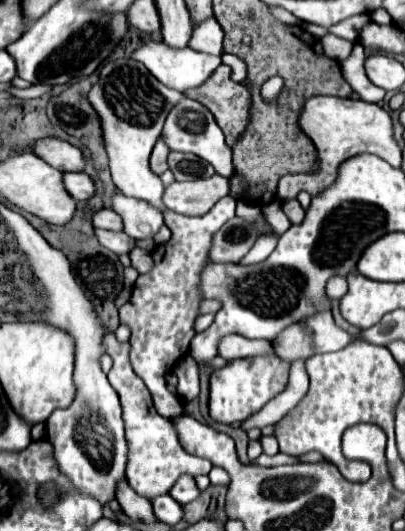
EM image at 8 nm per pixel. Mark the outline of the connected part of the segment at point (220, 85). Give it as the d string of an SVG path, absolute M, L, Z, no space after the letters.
M221 64L201 88L183 92L187 98L201 102L225 132L227 144L233 146L249 122L251 94L245 84L231 80L231 68Z

